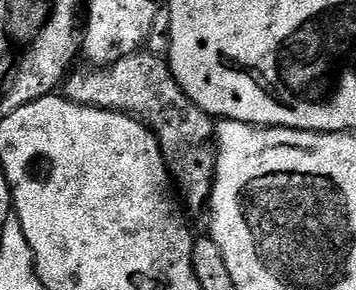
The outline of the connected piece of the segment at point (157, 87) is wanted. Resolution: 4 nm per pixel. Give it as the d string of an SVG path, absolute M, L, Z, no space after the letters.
M141 50L122 58L117 64L109 64L107 68L93 67L88 71L92 72L73 71L62 85L63 95L76 104L124 112L142 121L158 138L164 164L178 189L183 207L189 213L200 212L203 208L205 211L212 198L212 183L216 180L216 124L213 117L203 112L180 89L167 59Z

